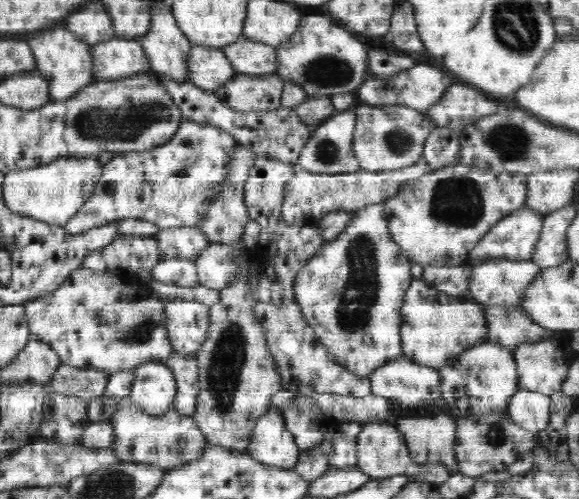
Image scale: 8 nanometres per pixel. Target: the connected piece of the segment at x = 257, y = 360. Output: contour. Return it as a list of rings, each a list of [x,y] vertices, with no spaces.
[[[241,272],[236,282],[220,290],[220,301],[209,308],[209,326],[206,339],[196,353],[200,393],[193,418],[198,429],[205,435],[208,444],[236,452],[246,451],[255,421],[260,418],[260,415],[270,411],[271,395],[282,390],[277,367],[266,347],[260,322],[254,315],[254,306],[258,299],[250,291],[248,274],[249,272]]]

